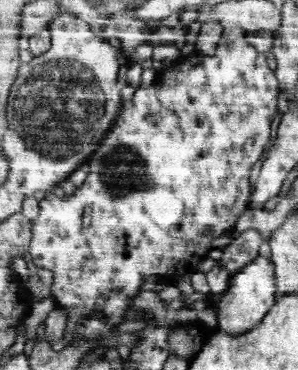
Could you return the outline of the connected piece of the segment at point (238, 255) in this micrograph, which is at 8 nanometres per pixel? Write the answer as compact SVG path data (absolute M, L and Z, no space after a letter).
M258 230L243 231L230 245L220 250L222 257L216 265L231 273L239 271L259 255L259 246L263 241L263 235Z

